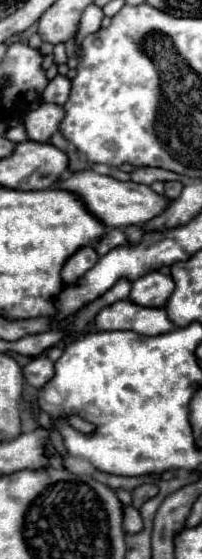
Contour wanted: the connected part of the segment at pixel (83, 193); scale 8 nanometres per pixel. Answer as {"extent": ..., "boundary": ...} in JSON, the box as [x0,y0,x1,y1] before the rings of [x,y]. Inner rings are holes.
{"extent":[56,168,170,228],"boundary":[[[86,168],[86,170],[80,170],[80,172],[72,172],[66,180],[58,180],[56,186],[60,190],[68,190],[74,196],[78,196],[84,202],[86,210],[90,214],[94,214],[106,228],[144,224],[144,222],[152,220],[154,216],[158,216],[170,202],[168,198],[158,196],[152,188],[148,188],[144,184],[120,182],[120,180],[112,178],[112,176],[96,174],[92,168]]]}

